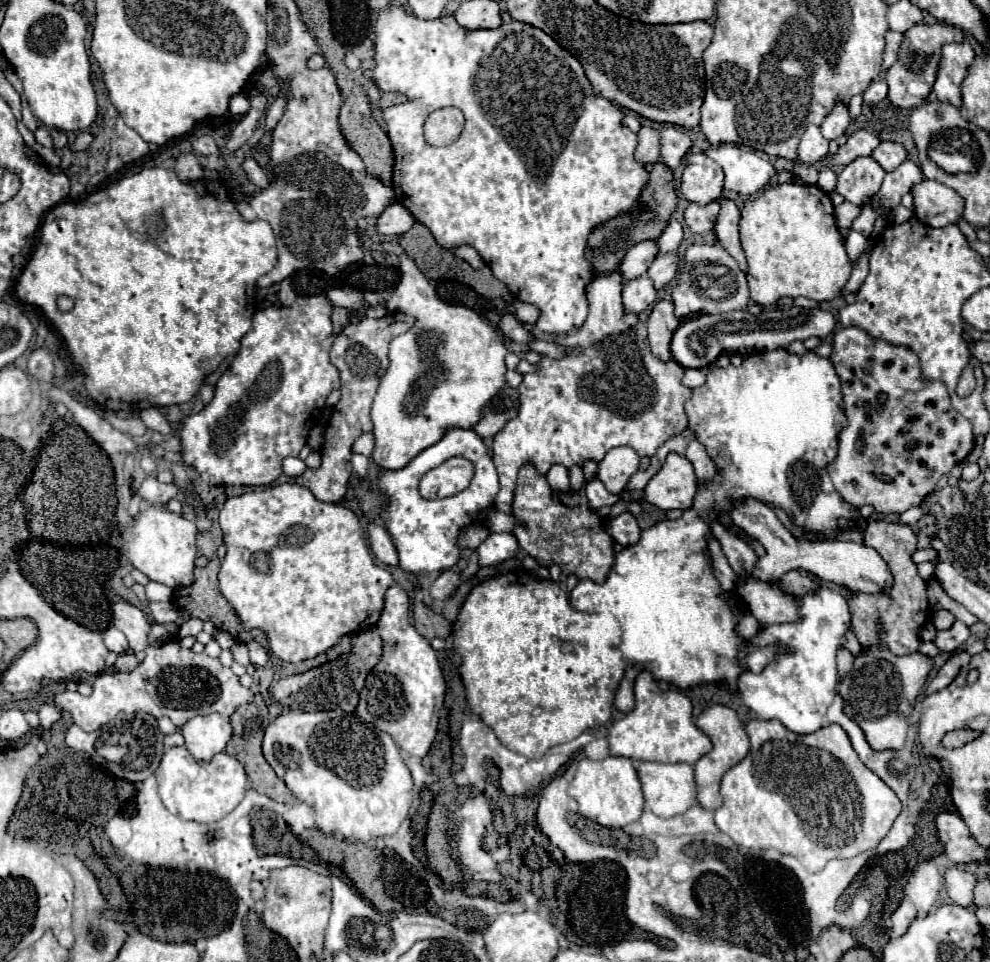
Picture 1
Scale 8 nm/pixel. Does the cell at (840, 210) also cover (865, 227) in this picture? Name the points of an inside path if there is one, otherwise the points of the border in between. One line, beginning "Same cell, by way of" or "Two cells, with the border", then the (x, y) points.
Two cells, with the border (851, 228), (853, 221), (861, 214), (863, 206)

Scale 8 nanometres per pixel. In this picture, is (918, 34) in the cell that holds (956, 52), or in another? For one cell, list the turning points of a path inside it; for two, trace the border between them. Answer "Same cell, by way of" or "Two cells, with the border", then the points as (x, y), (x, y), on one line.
Two cells, with the border (933, 95), (932, 90), (934, 87), (934, 82), (937, 80), (938, 70), (940, 69), (943, 47), (954, 42), (965, 42), (968, 40)

